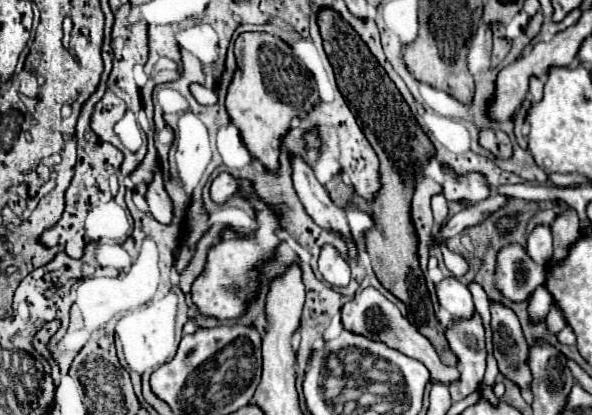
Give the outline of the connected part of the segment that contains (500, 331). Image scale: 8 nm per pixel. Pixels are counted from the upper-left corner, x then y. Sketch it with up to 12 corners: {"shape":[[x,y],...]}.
{"shape":[[490,301],[498,371],[532,387],[528,343],[516,313]]}

